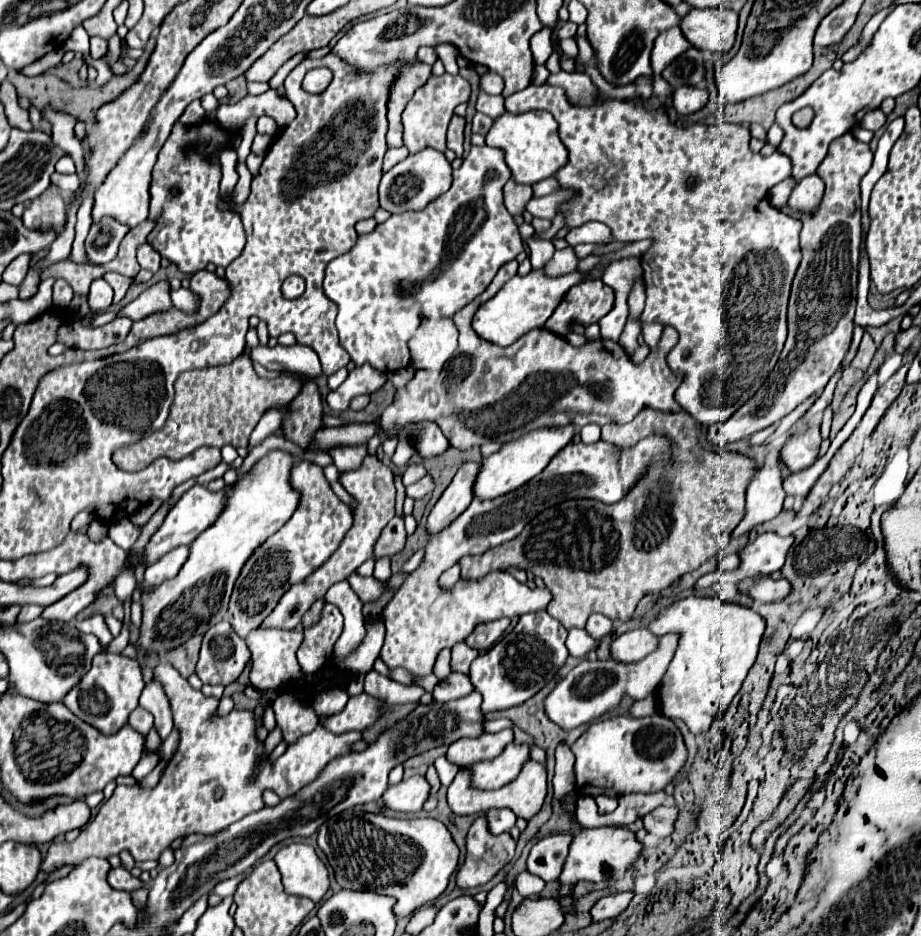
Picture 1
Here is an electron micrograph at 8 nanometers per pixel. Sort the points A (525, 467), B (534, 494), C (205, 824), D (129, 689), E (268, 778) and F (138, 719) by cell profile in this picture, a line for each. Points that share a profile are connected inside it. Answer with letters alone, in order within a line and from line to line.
A
B
C E
D
F

